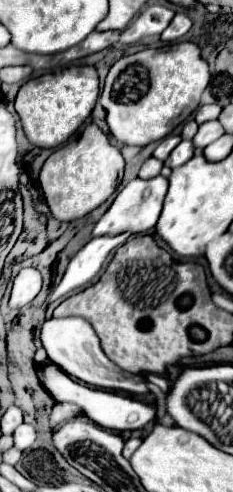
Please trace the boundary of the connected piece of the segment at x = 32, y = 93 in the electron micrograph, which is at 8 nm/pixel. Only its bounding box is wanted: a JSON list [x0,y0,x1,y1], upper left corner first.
[16,65,98,147]

